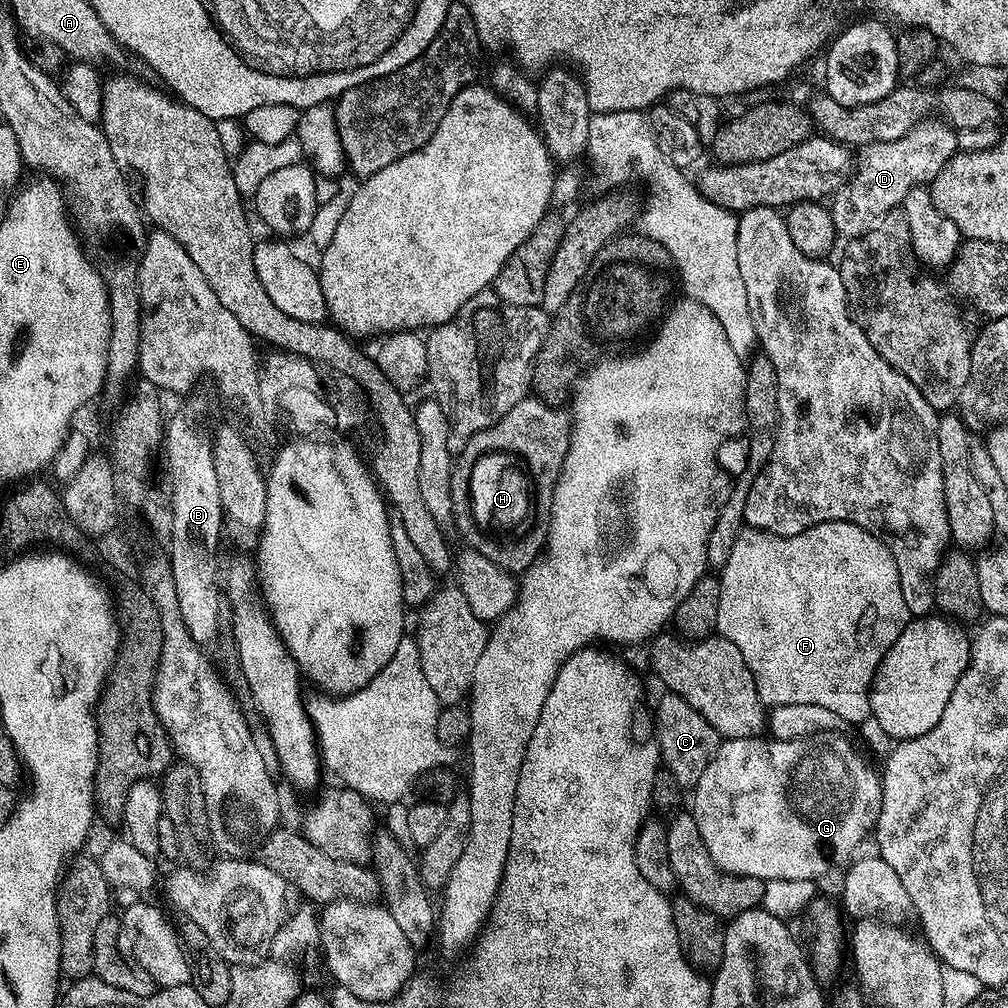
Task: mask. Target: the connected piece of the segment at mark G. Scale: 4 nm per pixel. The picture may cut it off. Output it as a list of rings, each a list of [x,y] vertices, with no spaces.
[[[837,730],[835,732],[819,732],[813,736],[807,736],[801,740],[774,740],[771,738],[757,738],[751,736],[750,738],[738,738],[737,740],[724,740],[721,743],[720,748],[714,754],[714,758],[710,762],[710,766],[706,766],[705,772],[702,774],[702,778],[698,778],[696,787],[691,789],[690,800],[692,796],[692,805],[690,805],[690,811],[694,822],[698,826],[698,834],[702,834],[702,842],[706,842],[706,850],[710,850],[710,858],[714,858],[714,862],[718,867],[720,867],[724,872],[729,872],[731,876],[749,876],[750,878],[758,878],[759,880],[778,880],[778,879],[788,879],[788,880],[800,880],[806,879],[809,882],[815,882],[819,876],[824,876],[828,872],[828,867],[836,868],[841,864],[841,866],[847,865],[849,861],[853,859],[856,847],[863,842],[864,839],[869,839],[870,833],[875,829],[876,819],[880,813],[880,807],[882,806],[882,790],[884,785],[882,783],[881,773],[878,771],[878,768],[875,768],[846,737],[843,736],[843,731]]]

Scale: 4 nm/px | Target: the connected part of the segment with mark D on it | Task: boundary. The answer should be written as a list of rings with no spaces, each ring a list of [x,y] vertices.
[[[929,118],[902,138],[894,138],[894,142],[867,145],[864,161],[859,161],[852,179],[840,189],[836,205],[831,205],[837,233],[848,240],[858,239],[882,218],[897,211],[910,190],[927,185],[952,161],[958,151],[956,134],[957,129],[951,124]]]

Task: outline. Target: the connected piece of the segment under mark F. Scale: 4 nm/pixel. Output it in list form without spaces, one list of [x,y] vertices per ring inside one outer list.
[[[845,520],[834,522],[822,522],[802,534],[793,536],[775,536],[769,532],[763,532],[757,528],[745,527],[738,534],[734,546],[730,552],[730,558],[724,564],[720,577],[720,601],[718,602],[718,622],[716,632],[724,636],[738,650],[742,650],[742,658],[754,674],[754,682],[758,686],[758,694],[765,706],[777,704],[793,704],[794,702],[810,702],[810,706],[826,706],[826,710],[834,710],[838,718],[845,725],[860,724],[872,715],[870,698],[872,697],[872,683],[876,677],[878,666],[882,658],[894,646],[898,634],[907,626],[910,613],[906,606],[906,598],[903,597],[900,585],[900,571],[896,565],[896,559],[888,545],[874,532],[867,532],[862,526],[851,524]]]

